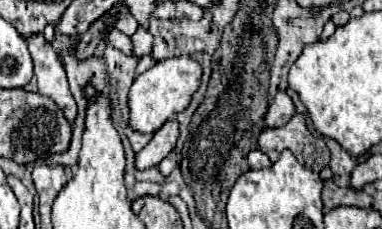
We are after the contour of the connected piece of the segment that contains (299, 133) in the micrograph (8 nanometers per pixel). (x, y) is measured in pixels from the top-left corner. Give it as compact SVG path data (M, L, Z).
M293 115L291 121L279 129L265 129L259 135L259 149L275 163L283 149L289 149L301 165L319 173L329 163L327 145L313 137L307 129L305 115Z

